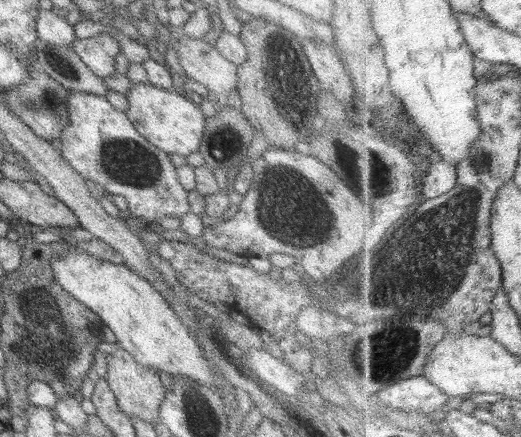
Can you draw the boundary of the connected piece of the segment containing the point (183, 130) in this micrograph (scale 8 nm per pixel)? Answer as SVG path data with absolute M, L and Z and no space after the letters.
M148 82L134 83L124 96L127 100L124 114L146 142L167 155L187 157L198 151L204 134L205 116L198 105L184 97L182 90L167 91Z

